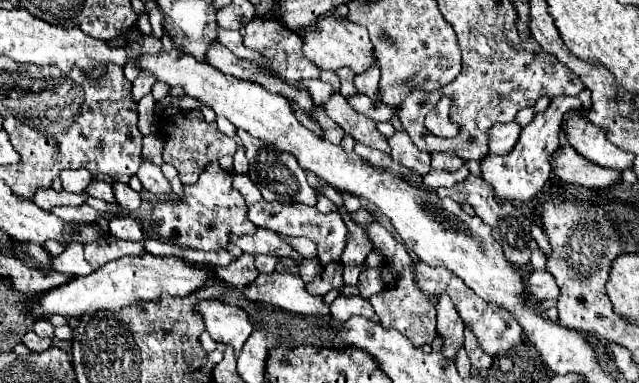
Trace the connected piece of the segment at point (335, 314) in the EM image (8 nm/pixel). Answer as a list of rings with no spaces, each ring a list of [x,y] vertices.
[[[356,295],[356,297],[350,297],[350,299],[338,297],[338,299],[332,303],[332,307],[330,307],[330,327],[332,327],[332,329],[342,329],[342,325],[344,325],[348,319],[356,317],[356,315],[358,315],[358,317],[364,317],[364,319],[376,323],[376,325],[380,325],[380,319],[376,317],[376,313],[374,313],[374,309],[368,305],[368,301]]]

